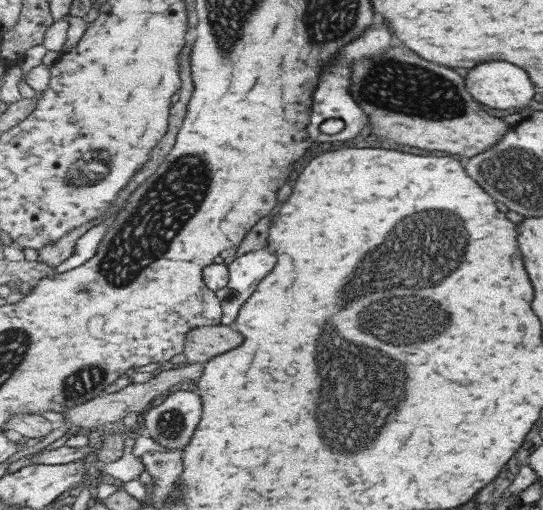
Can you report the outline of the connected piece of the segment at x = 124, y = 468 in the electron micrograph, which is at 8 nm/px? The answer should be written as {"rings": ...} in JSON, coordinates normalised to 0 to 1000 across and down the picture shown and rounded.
{"rings":[[[234,859],[228,892],[215,906],[210,904],[208,908],[186,908],[177,902],[173,910],[175,922],[182,924],[186,931],[208,933],[227,947],[256,941],[256,931],[263,924],[271,925],[271,914],[267,914],[262,896],[249,896],[241,888],[245,873],[249,873],[249,861]]]}

